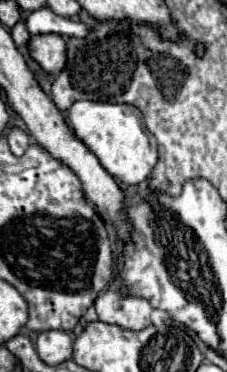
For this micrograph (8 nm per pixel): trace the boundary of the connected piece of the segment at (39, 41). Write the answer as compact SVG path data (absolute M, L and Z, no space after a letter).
M45 33L29 39L29 55L47 71L59 73L65 67L65 41L61 35Z

